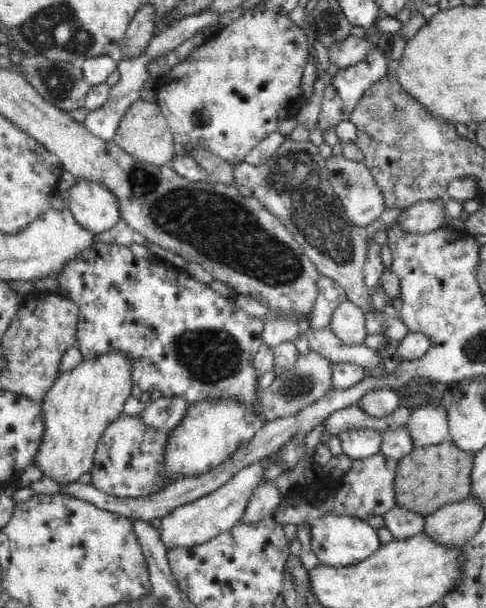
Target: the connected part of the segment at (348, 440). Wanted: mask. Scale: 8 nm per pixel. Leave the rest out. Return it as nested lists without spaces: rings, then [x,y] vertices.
[[[360,428],[338,434],[344,454],[353,459],[363,459],[381,452],[382,432]]]

